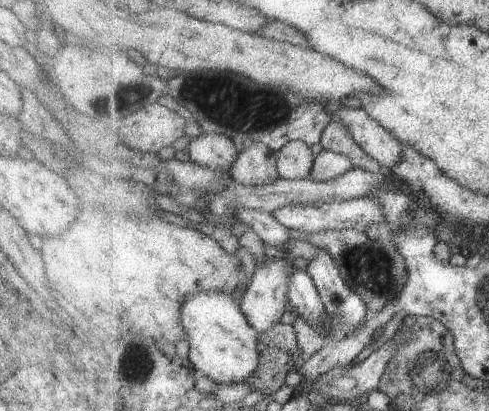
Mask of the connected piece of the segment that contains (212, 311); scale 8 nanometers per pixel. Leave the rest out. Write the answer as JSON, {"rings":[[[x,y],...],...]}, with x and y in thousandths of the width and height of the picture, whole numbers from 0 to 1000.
{"rings":[[[411,708],[378,727],[374,757],[376,796],[384,810],[387,876],[403,910],[427,917],[446,942],[476,929],[503,929],[532,893],[532,818],[493,752],[495,735],[452,708]]]}

